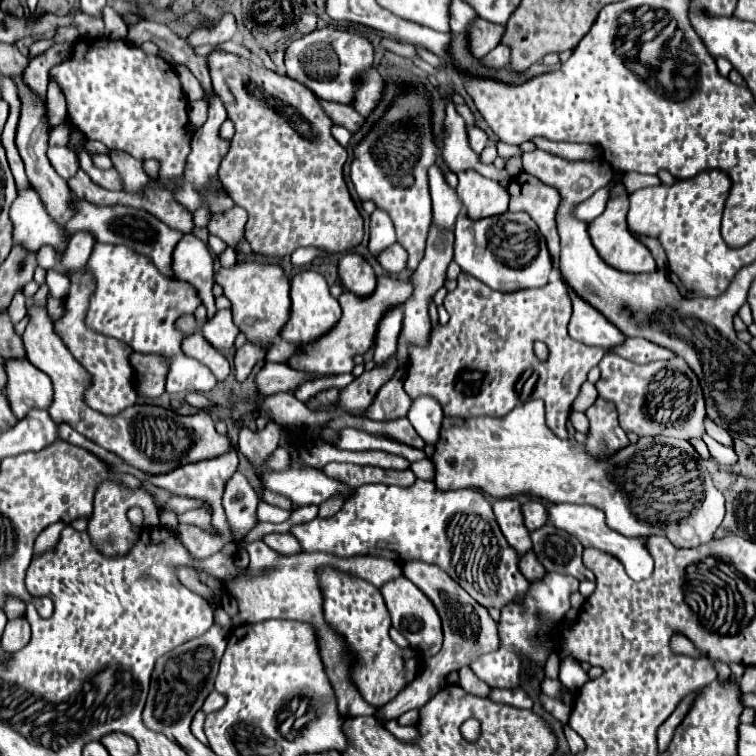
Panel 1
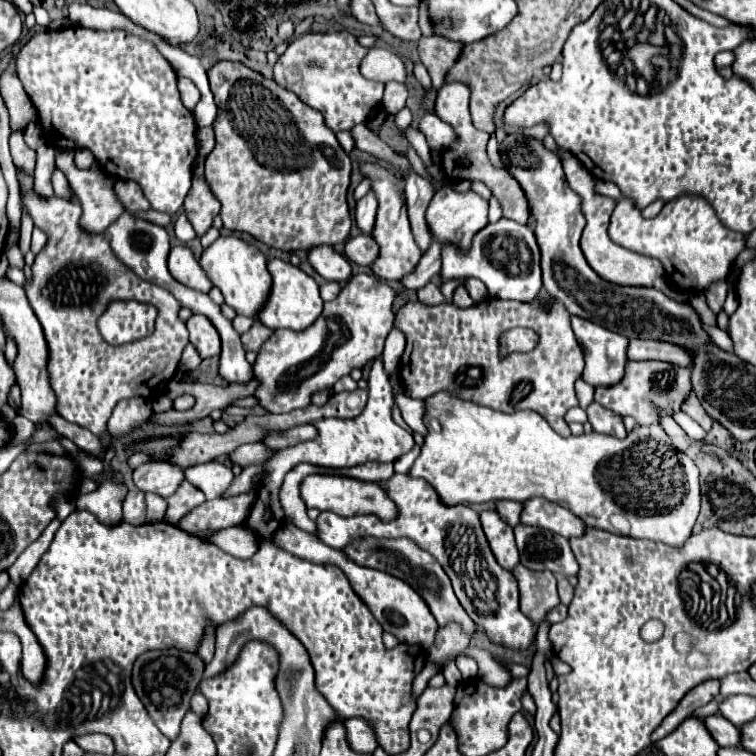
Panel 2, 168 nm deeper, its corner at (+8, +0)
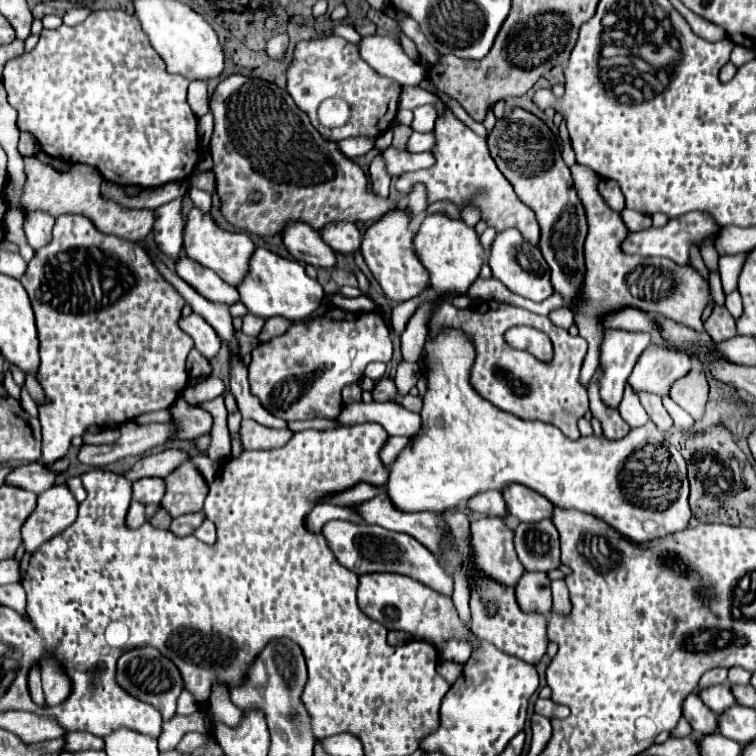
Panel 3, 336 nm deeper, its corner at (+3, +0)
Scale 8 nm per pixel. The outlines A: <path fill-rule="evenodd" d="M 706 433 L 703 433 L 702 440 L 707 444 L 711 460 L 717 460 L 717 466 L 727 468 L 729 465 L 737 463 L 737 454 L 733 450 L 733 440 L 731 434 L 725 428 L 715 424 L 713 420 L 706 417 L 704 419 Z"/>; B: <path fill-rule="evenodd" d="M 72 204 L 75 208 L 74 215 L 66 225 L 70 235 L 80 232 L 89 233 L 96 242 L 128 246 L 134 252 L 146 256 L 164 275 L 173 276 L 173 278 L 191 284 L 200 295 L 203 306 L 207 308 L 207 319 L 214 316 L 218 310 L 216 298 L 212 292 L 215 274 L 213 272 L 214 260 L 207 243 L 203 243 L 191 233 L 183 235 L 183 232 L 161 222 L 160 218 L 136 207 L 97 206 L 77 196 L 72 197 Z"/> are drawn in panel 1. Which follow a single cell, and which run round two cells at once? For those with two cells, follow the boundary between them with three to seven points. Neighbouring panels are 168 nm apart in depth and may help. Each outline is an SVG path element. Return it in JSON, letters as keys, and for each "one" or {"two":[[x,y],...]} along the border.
{"A":{"two":[[706,433],[719,441],[731,447]]},"B":{"two":[[184,235],[177,242],[171,255],[173,275]]}}

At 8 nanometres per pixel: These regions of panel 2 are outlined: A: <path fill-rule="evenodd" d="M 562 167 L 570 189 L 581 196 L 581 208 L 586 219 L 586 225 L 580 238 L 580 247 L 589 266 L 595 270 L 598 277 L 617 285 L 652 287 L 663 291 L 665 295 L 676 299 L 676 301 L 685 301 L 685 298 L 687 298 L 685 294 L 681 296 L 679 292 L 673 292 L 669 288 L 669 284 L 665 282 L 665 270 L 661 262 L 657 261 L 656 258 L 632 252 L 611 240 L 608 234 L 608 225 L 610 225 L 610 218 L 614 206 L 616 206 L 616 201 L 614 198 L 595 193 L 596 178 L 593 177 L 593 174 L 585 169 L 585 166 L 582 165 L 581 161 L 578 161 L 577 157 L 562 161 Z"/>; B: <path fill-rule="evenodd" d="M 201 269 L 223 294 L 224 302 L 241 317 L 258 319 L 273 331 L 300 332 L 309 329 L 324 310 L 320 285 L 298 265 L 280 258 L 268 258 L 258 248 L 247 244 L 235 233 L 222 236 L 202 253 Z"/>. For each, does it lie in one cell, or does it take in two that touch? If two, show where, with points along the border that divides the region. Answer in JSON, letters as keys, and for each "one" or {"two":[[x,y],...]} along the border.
{"A":"one","B":{"two":[[269,258],[267,267],[272,275],[272,286],[258,318]]}}

